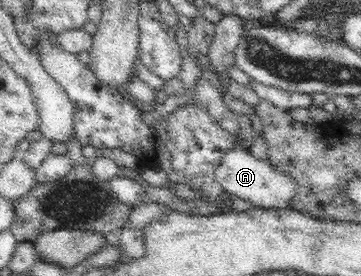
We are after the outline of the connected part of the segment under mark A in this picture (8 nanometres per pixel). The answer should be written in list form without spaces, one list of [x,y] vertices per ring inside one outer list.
[[[236,143],[215,165],[214,175],[222,189],[235,198],[250,202],[254,208],[289,208],[295,193],[295,181],[285,173],[278,173],[267,160],[261,160],[251,154],[249,149]]]

